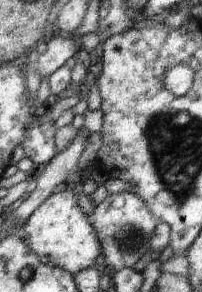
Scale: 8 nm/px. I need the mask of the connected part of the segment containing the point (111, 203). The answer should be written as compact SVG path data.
M133 192L109 195L95 208L92 217L99 239L103 243L105 262L116 272L132 268L145 252L151 252L151 239L157 225L162 223L152 213L149 205Z

